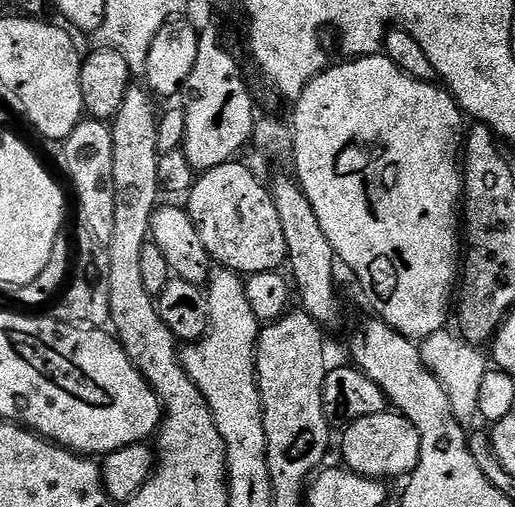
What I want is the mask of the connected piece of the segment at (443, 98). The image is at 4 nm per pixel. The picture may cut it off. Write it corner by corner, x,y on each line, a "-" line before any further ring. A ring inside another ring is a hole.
386,54
365,55
352,58
347,63
328,66
310,85
294,100
295,149
293,168
298,184
303,188
309,199
313,212
321,223
321,229
329,239
329,244
335,250
335,258
355,274
367,303
374,314
382,322
391,326
394,331
401,333
406,339
422,341
433,333
444,330
448,326
447,310
453,307
453,288
457,283
457,268
461,259
461,239
455,234
461,231
460,207
463,197
463,172
461,170
461,148
465,143
465,126
463,127
464,112
455,101
450,91
435,83
422,83
409,77

